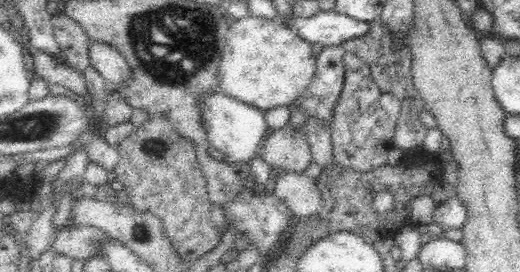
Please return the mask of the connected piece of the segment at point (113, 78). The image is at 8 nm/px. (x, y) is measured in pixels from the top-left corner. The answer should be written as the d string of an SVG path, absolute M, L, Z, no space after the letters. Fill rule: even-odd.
M93 41L88 48L90 65L104 77L110 86L118 87L130 77L126 59L104 42Z

